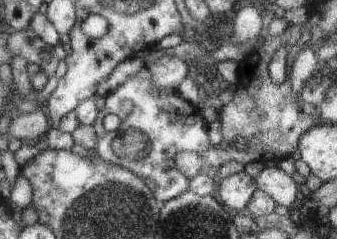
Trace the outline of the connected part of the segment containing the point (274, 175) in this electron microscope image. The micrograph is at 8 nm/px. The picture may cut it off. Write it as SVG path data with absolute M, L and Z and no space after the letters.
M265 166L254 180L257 188L266 193L275 204L289 208L296 201L296 183L280 168Z

